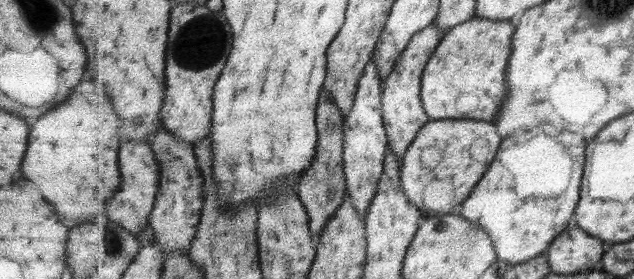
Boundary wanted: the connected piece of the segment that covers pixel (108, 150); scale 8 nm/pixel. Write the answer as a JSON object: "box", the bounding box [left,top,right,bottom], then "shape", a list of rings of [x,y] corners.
{"box":[21,82,123,228],"shape":[[[81,82],[61,106],[45,112],[31,126],[21,174],[37,186],[43,200],[53,208],[53,212],[57,212],[59,218],[63,218],[61,224],[67,228],[79,224],[75,218],[107,218],[108,200],[117,194],[122,185],[119,172],[121,124],[123,122],[113,110],[107,88]]]}

